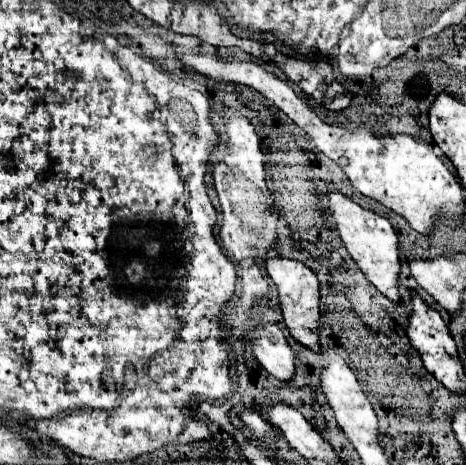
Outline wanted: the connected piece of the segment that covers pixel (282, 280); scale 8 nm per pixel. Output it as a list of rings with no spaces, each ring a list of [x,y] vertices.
[[[272,258],[266,262],[266,266],[268,266],[268,276],[278,288],[282,316],[292,338],[302,346],[320,352],[320,334],[318,334],[320,332],[320,282],[316,274],[302,262],[286,260],[286,258]]]

